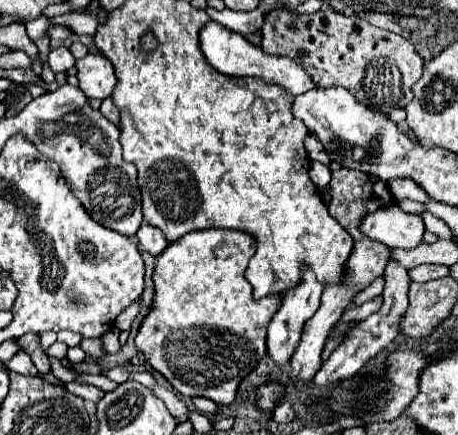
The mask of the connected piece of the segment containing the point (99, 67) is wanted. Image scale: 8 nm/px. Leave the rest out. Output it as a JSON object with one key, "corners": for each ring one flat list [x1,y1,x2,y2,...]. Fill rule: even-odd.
{"corners":[[87,53,77,61,77,79,81,91,89,99,105,99,113,93,117,83,111,61,101,53]]}

